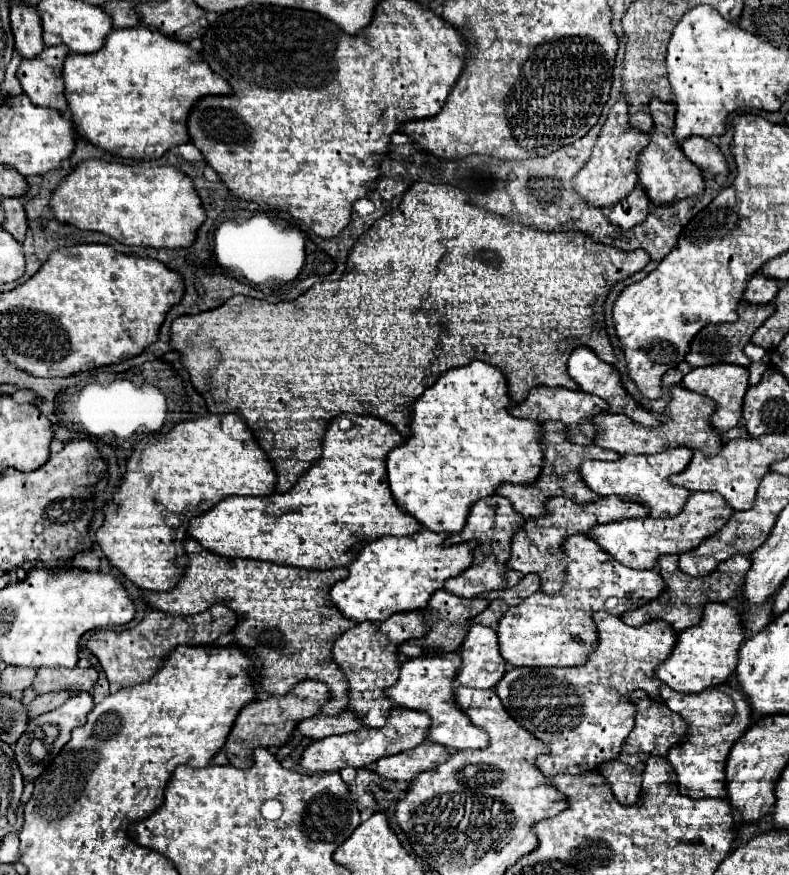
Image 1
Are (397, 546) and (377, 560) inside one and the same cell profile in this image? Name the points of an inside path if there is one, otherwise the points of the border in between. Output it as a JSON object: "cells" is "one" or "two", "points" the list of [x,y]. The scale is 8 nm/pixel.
{"cells":"one","points":[[387,552]]}

